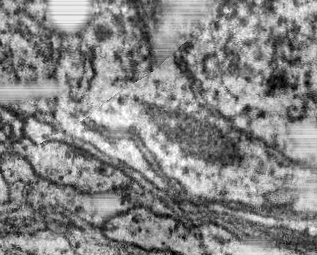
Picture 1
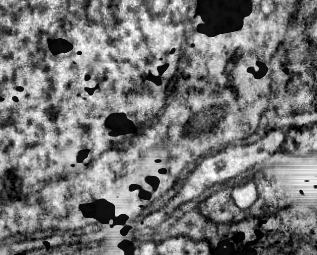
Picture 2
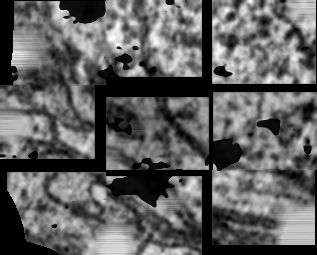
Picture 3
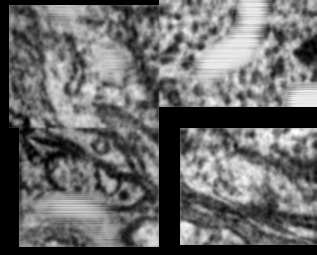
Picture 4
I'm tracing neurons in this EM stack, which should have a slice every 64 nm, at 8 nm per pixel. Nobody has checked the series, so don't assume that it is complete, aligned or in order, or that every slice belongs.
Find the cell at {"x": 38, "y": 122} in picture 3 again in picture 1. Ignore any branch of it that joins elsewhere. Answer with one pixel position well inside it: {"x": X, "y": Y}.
{"x": 5, "y": 126}

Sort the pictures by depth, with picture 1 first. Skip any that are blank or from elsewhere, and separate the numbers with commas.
1, 4, 2, 3

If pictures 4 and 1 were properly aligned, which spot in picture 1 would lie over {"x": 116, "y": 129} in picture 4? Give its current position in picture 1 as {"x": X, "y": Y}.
{"x": 138, "y": 131}

